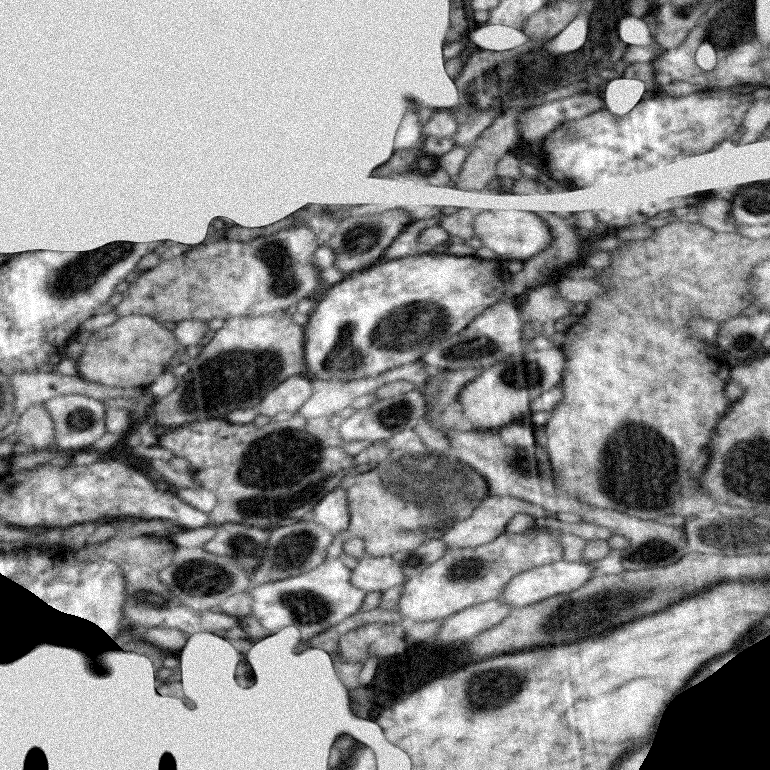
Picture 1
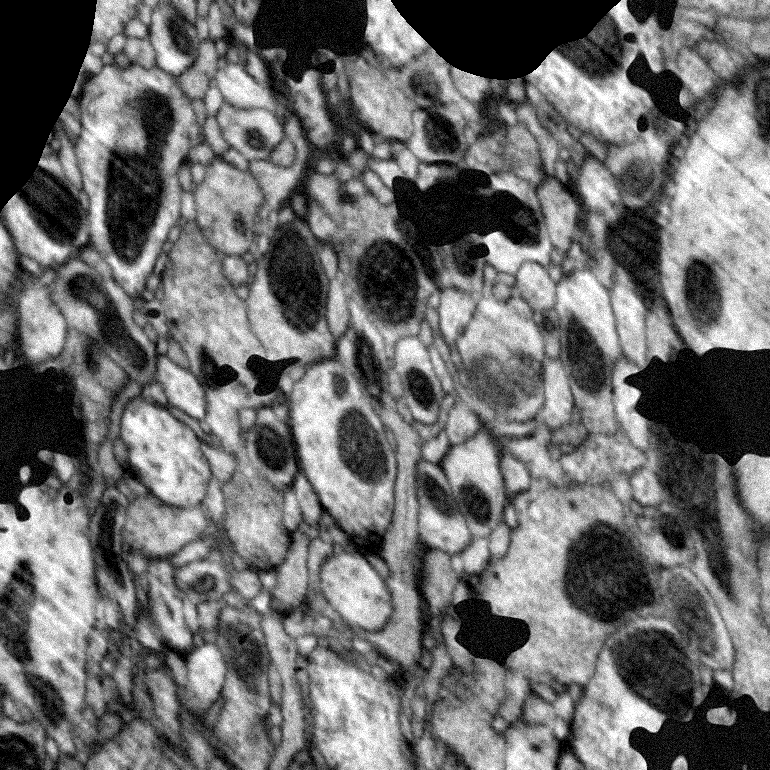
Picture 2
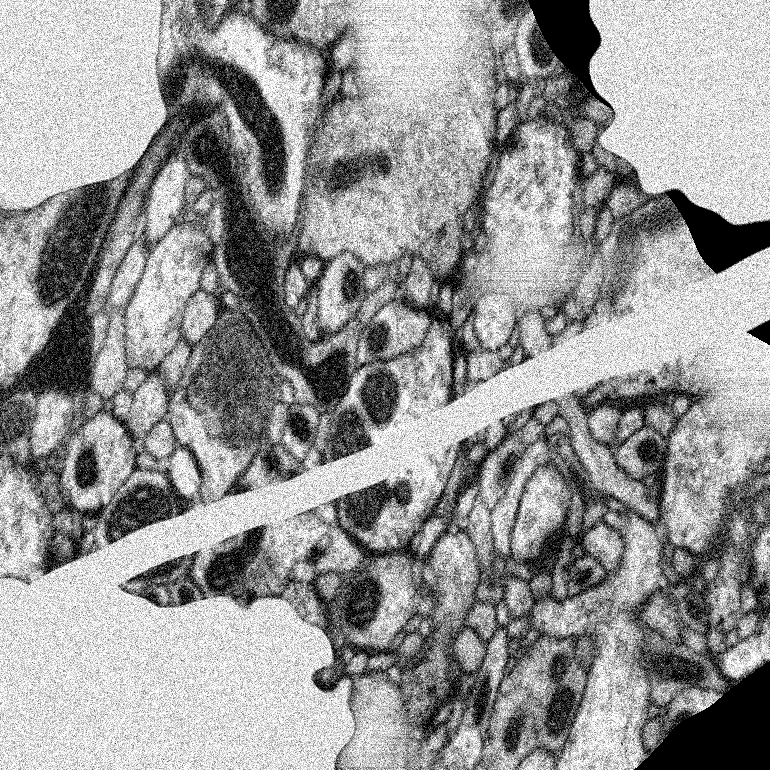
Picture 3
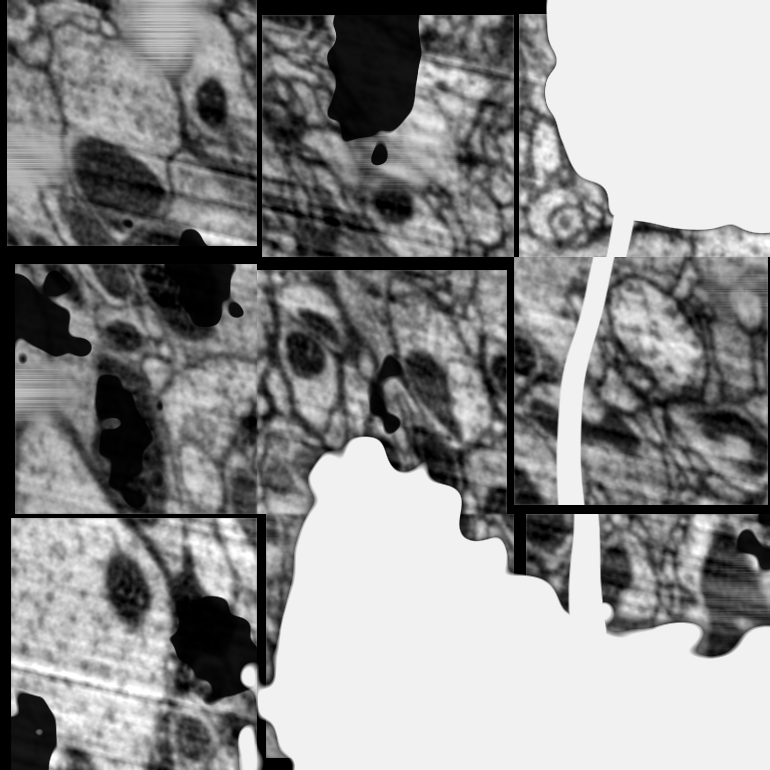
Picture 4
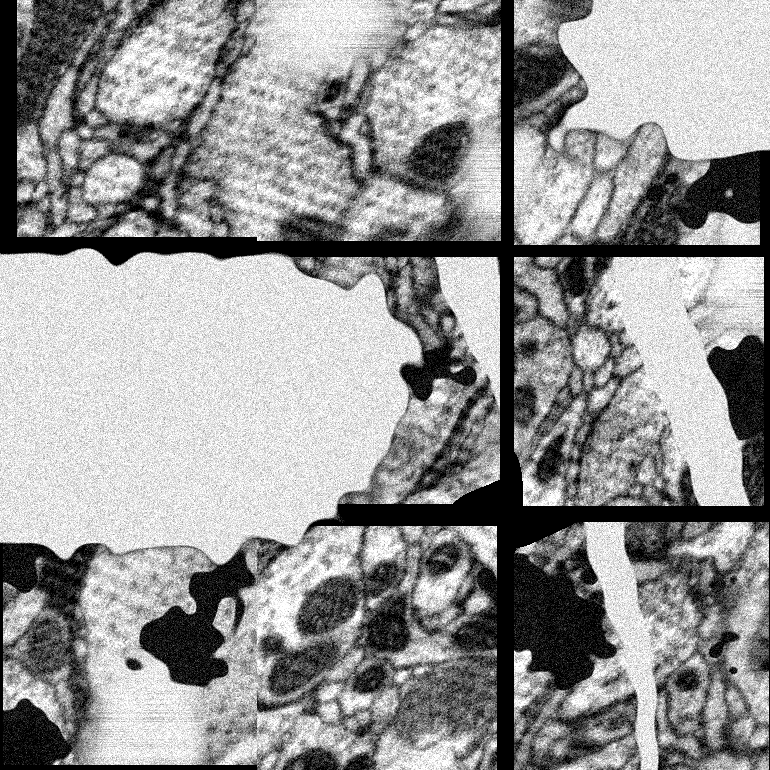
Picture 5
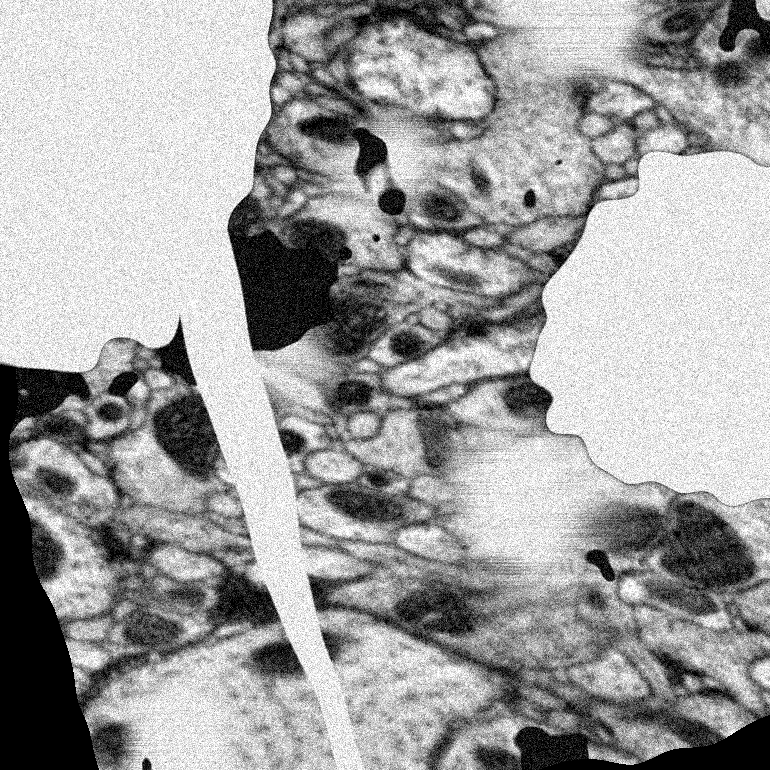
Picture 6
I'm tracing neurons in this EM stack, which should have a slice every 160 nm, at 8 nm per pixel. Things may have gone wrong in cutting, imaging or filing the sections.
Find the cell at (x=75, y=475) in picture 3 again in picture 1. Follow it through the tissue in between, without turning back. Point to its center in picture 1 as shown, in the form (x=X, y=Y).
(x=298, y=606)

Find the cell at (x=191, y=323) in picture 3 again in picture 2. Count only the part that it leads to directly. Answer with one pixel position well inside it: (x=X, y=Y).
(x=556, y=411)

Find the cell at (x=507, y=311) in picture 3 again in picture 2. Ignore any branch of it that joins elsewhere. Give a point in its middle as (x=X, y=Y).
(x=348, y=582)

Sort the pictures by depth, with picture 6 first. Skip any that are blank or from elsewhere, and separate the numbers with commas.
6, 4, 2, 1, 5, 3

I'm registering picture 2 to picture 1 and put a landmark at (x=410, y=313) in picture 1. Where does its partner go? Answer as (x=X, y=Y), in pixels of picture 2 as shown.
(x=359, y=460)

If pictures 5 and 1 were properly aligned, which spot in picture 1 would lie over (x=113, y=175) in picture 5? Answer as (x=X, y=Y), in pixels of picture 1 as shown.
(x=513, y=222)

